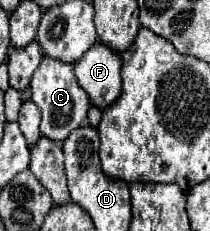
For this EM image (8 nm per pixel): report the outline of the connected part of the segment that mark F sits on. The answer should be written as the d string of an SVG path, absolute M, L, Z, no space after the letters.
M96 43L94 47L90 47L80 61L74 63L74 73L76 79L80 83L80 87L90 95L90 101L94 105L98 105L100 109L104 109L106 105L114 103L122 91L122 83L120 83L120 55L114 53L114 49L110 49L104 43Z

